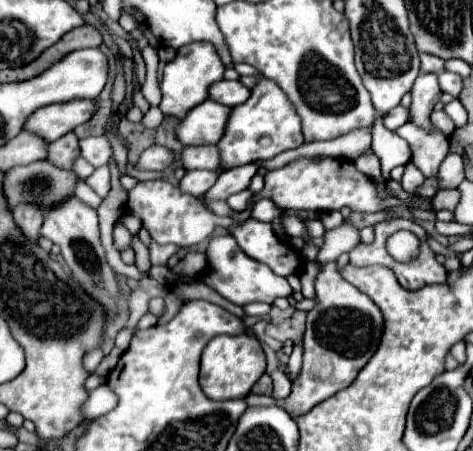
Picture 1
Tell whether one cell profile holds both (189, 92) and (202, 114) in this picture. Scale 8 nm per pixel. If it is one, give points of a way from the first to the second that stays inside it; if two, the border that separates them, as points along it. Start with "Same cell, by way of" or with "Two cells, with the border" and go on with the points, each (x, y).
Two cells, with the border (178, 120), (181, 120), (190, 110), (193, 110), (197, 105), (200, 105), (201, 103), (203, 103), (203, 101), (206, 101), (208, 98)

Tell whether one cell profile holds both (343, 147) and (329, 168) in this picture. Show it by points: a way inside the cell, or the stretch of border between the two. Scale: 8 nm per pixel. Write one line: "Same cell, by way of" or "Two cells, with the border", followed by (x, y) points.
Two cells, with the border (266, 172), (285, 167), (285, 165), (300, 158), (313, 158), (316, 156), (329, 156), (354, 161)

